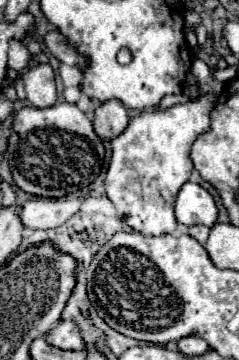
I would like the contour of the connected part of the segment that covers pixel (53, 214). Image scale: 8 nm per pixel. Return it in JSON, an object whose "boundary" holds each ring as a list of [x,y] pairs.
{"boundary":[[[32,198],[20,210],[20,220],[30,230],[48,230],[62,226],[72,214],[80,210],[79,198]]]}

